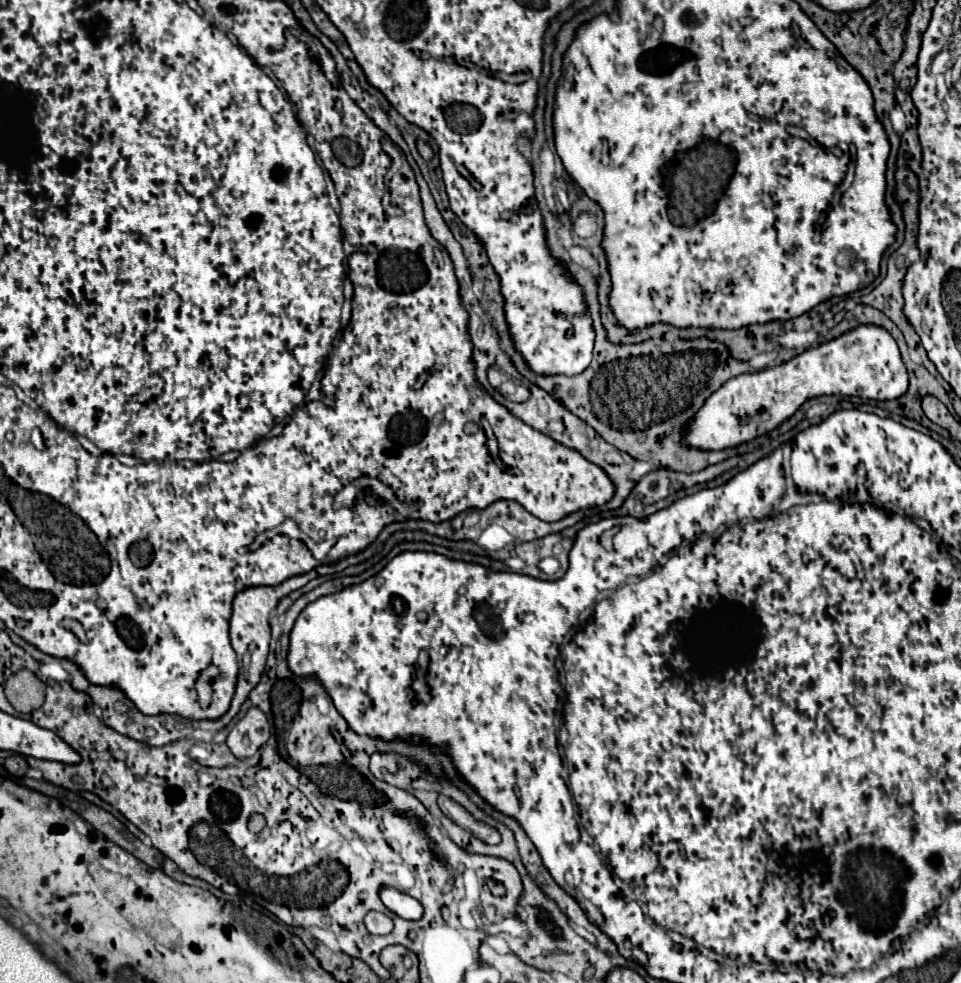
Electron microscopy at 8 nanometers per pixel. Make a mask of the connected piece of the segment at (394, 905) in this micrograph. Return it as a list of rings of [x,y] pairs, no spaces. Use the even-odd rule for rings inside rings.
[[[382,888],[380,898],[390,912],[394,912],[396,916],[400,916],[404,920],[420,920],[424,914],[422,904],[416,898],[412,898],[410,894],[398,892],[394,888]]]

